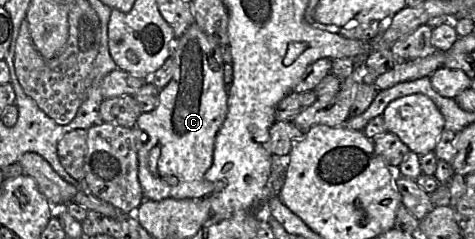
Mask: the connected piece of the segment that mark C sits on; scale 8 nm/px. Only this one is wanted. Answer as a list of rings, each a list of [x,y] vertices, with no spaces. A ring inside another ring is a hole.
[[[196,23],[187,28],[184,34],[176,38],[172,46],[174,71],[169,83],[160,90],[156,108],[141,113],[136,126],[147,134],[147,141],[138,149],[138,181],[144,200],[161,201],[167,198],[177,200],[208,197],[223,189],[224,183],[211,183],[205,174],[212,165],[214,142],[227,115],[227,93],[223,81],[224,62],[220,46],[207,37]]]

